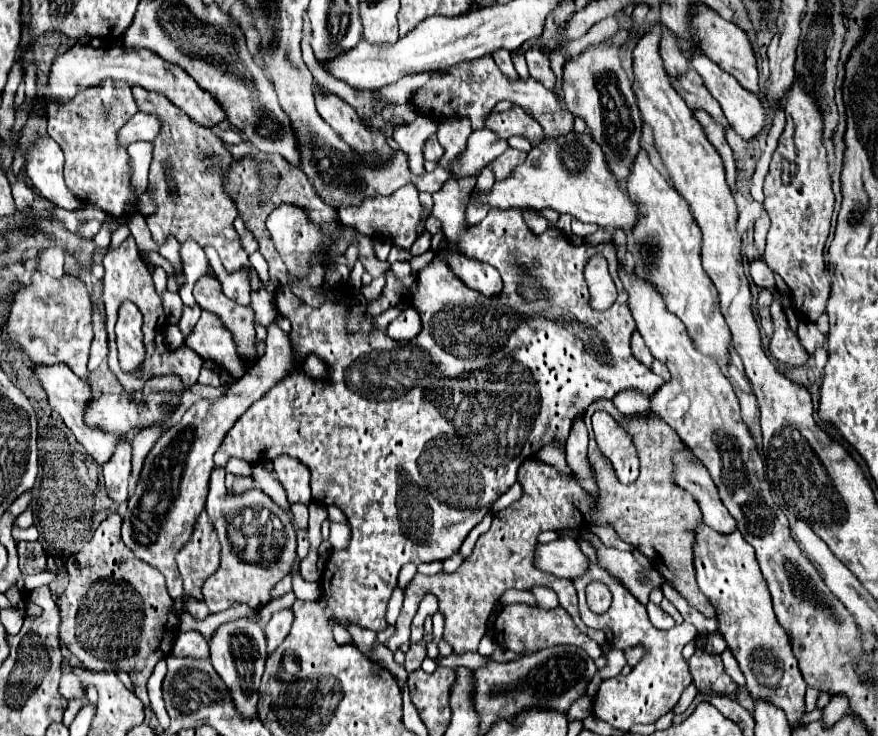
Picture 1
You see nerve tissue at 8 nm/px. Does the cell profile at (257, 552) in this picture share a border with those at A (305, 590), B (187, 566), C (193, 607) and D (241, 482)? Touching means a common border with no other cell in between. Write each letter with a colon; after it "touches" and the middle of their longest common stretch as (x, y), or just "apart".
A: touches (293, 564)
B: touches (219, 551)
C: touches (206, 605)
D: touches (227, 490)

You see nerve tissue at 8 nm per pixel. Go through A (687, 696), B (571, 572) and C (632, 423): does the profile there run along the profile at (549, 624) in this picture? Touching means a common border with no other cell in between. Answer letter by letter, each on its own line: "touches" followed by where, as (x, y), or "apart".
A: apart
B: apart
C: touches (565, 609)

